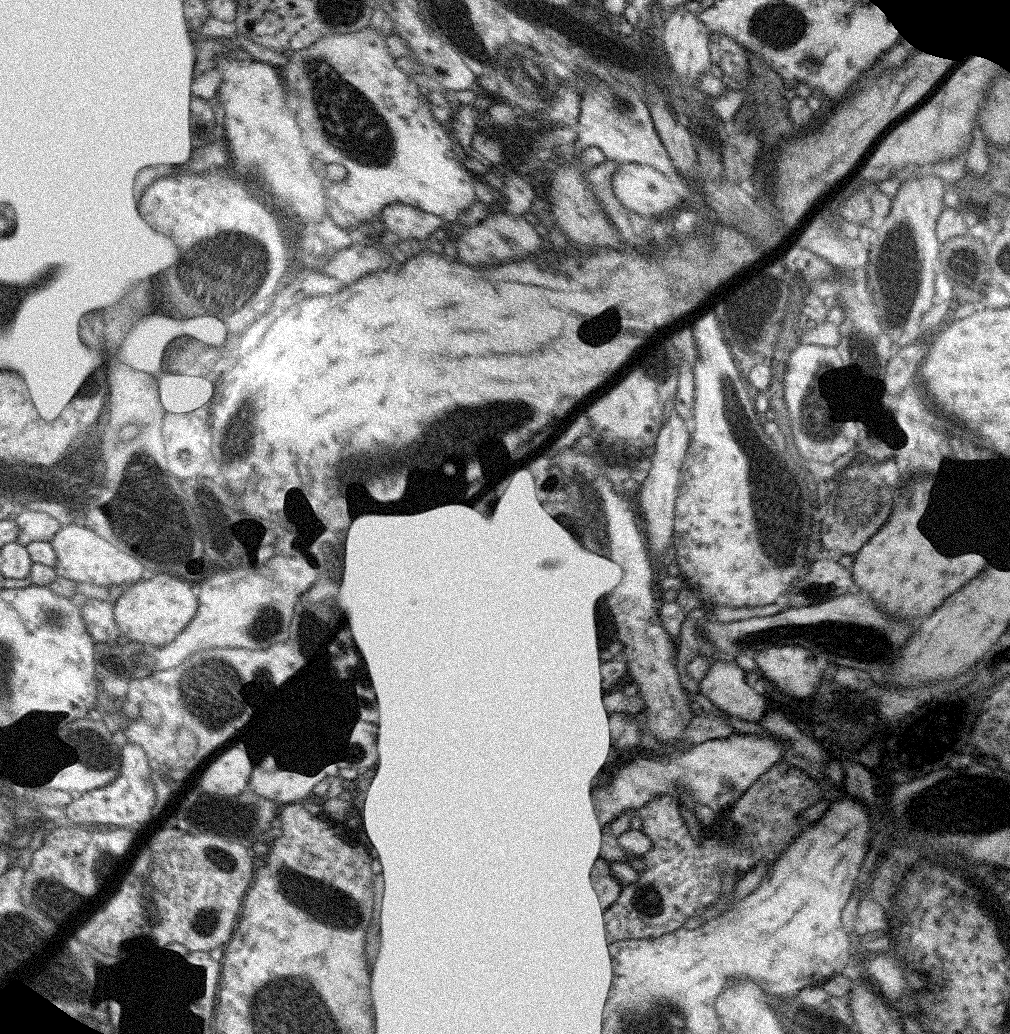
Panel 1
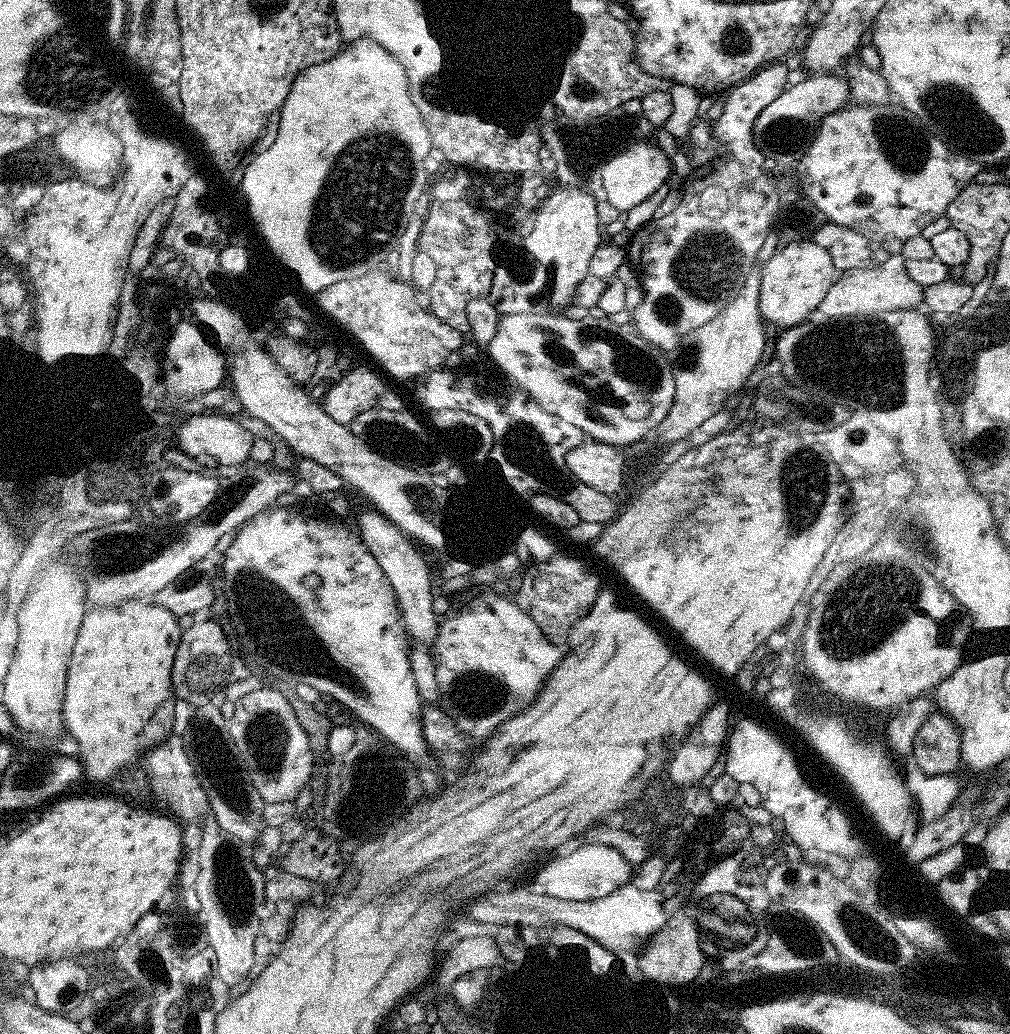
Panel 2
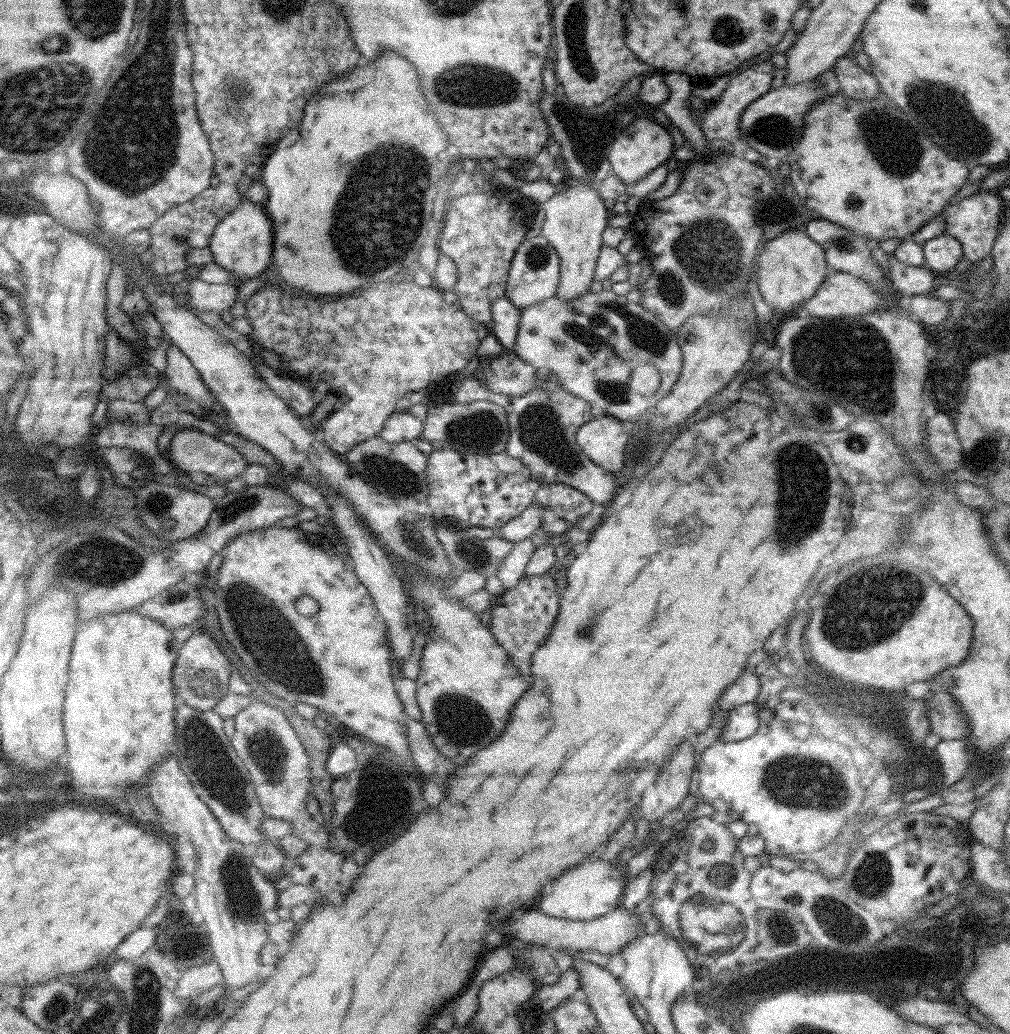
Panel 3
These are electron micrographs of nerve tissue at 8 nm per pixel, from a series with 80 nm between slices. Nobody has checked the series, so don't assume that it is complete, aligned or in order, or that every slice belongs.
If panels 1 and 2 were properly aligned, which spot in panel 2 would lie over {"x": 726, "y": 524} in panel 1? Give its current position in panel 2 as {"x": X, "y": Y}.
{"x": 323, "y": 587}

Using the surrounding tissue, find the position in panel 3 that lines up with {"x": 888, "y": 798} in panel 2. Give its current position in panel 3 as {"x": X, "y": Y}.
{"x": 911, "y": 755}

